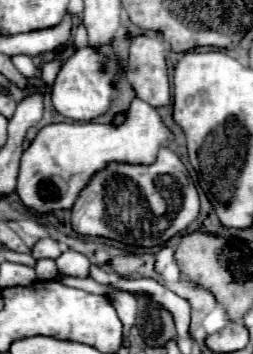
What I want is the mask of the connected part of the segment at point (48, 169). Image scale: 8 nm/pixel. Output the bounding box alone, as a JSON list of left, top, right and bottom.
[16,98,172,214]

